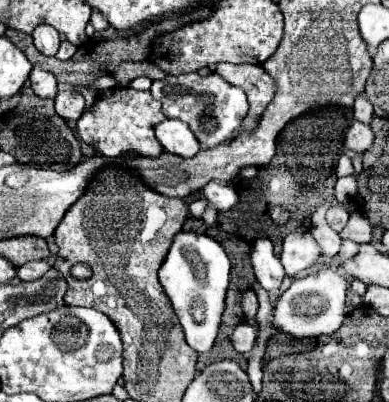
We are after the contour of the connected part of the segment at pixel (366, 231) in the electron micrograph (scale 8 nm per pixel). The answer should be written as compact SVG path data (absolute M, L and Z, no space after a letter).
M352 211L350 221L344 227L344 231L340 233L340 237L350 239L354 243L370 243L372 241L372 225L370 225L368 217L360 211Z

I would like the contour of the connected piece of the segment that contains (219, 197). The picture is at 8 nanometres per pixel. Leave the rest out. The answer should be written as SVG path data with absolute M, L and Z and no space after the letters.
M210 181L204 189L202 189L202 195L206 197L206 201L216 207L216 211L224 213L224 211L230 211L236 201L238 201L238 193L234 187L228 187L226 183L218 183L218 181Z

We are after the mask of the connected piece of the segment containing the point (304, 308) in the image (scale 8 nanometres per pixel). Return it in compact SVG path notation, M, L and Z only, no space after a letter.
M326 265L316 267L308 277L296 279L276 301L272 311L272 329L294 339L330 335L346 317L346 281Z

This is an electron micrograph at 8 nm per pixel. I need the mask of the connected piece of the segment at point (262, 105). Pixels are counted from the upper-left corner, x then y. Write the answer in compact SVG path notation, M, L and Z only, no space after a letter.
M218 63L218 65L216 65L216 73L220 73L220 77L224 77L224 81L228 81L230 85L240 87L240 89L246 93L248 103L250 103L250 111L248 111L248 115L244 117L240 129L236 129L236 135L232 137L232 139L236 139L236 137L240 137L242 133L252 131L254 125L258 125L262 113L266 111L266 105L274 99L274 93L276 93L276 81L264 71L262 65L232 65L232 63Z

